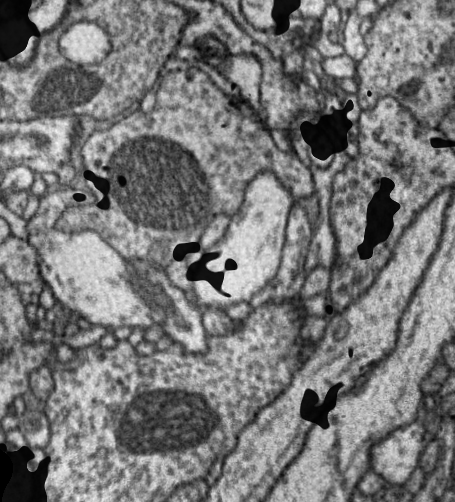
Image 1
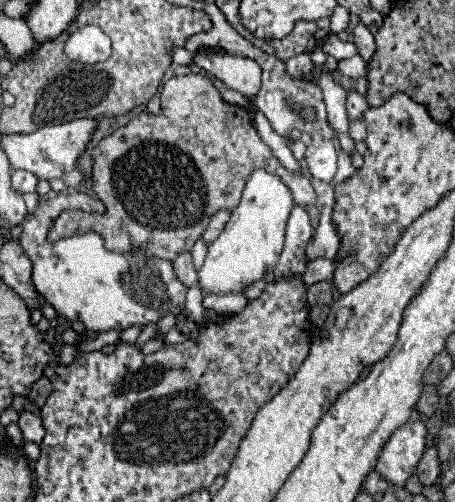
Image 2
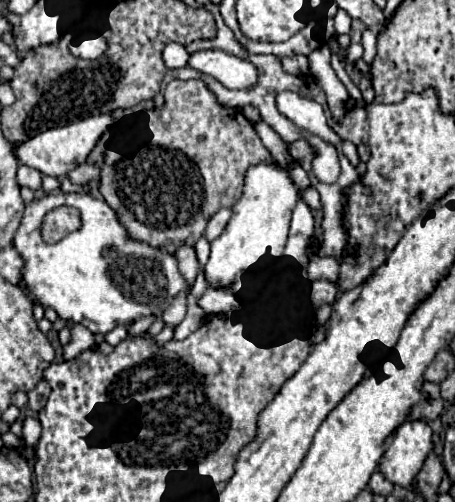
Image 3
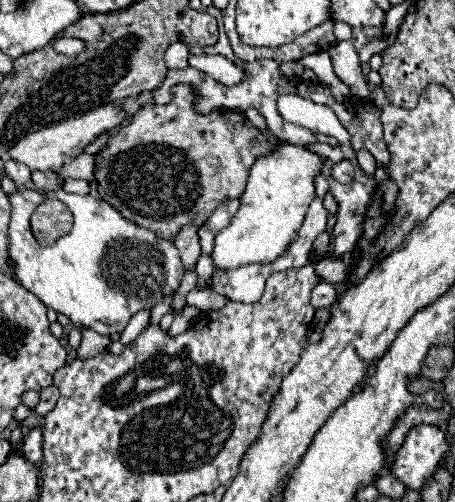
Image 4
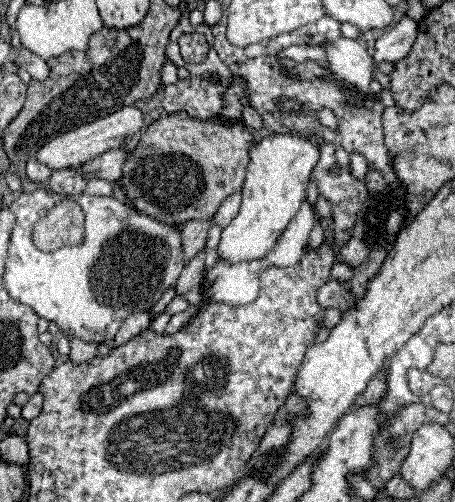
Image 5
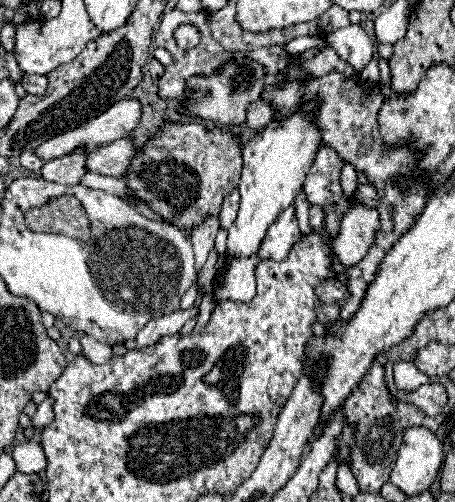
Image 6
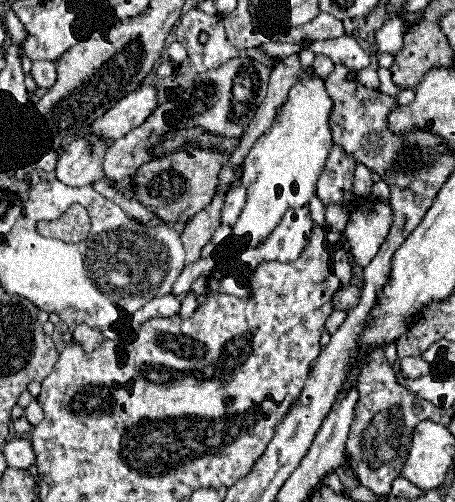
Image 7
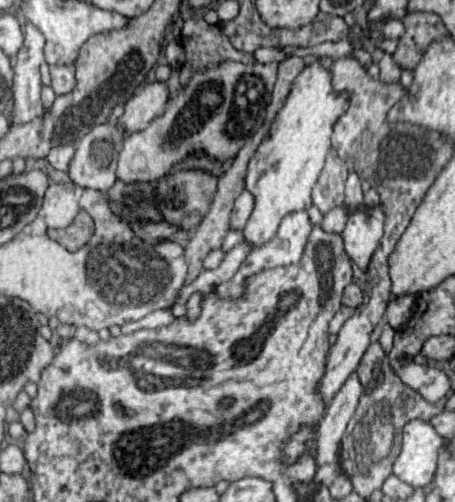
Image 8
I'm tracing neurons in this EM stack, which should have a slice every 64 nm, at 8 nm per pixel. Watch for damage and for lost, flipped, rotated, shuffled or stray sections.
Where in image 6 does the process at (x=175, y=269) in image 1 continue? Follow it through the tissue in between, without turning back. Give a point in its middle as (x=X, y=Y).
(x=204, y=240)

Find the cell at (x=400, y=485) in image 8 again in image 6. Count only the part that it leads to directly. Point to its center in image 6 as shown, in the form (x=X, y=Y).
(x=390, y=492)

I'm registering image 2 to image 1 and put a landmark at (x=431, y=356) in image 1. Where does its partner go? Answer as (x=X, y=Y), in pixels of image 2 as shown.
(x=431, y=347)

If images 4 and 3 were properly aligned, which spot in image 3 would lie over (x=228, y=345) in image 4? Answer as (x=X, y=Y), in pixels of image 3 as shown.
(x=229, y=346)

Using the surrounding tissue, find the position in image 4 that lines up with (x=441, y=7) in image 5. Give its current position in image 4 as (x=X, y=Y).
(x=430, y=0)

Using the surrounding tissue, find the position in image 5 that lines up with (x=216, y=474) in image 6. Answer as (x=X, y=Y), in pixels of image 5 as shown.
(x=203, y=471)

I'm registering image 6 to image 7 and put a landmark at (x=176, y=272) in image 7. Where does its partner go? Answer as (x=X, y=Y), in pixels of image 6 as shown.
(x=187, y=280)

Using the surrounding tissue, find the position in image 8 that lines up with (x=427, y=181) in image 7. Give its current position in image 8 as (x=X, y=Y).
(x=409, y=186)

